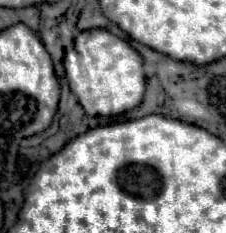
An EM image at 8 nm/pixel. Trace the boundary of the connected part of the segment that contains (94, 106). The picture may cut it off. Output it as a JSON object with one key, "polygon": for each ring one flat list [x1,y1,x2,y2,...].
{"polygon":[[103,28,83,30,75,38,75,50,65,54,65,70,67,70,69,88,77,88,85,78,83,88,77,90,79,92,77,98,87,114,117,116,141,104,145,94,145,82,147,82,143,72,143,58,125,40,113,36]]}

